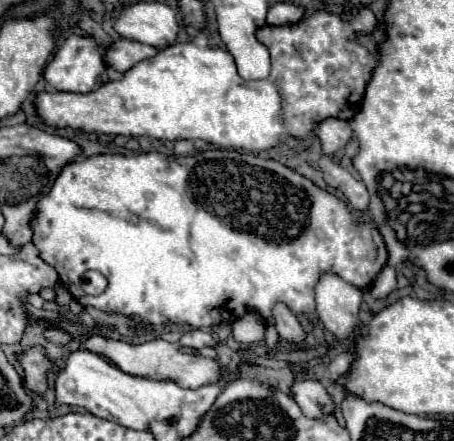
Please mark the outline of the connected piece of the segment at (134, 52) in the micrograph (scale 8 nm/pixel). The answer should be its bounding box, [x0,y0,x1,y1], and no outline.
[105,38,157,74]

